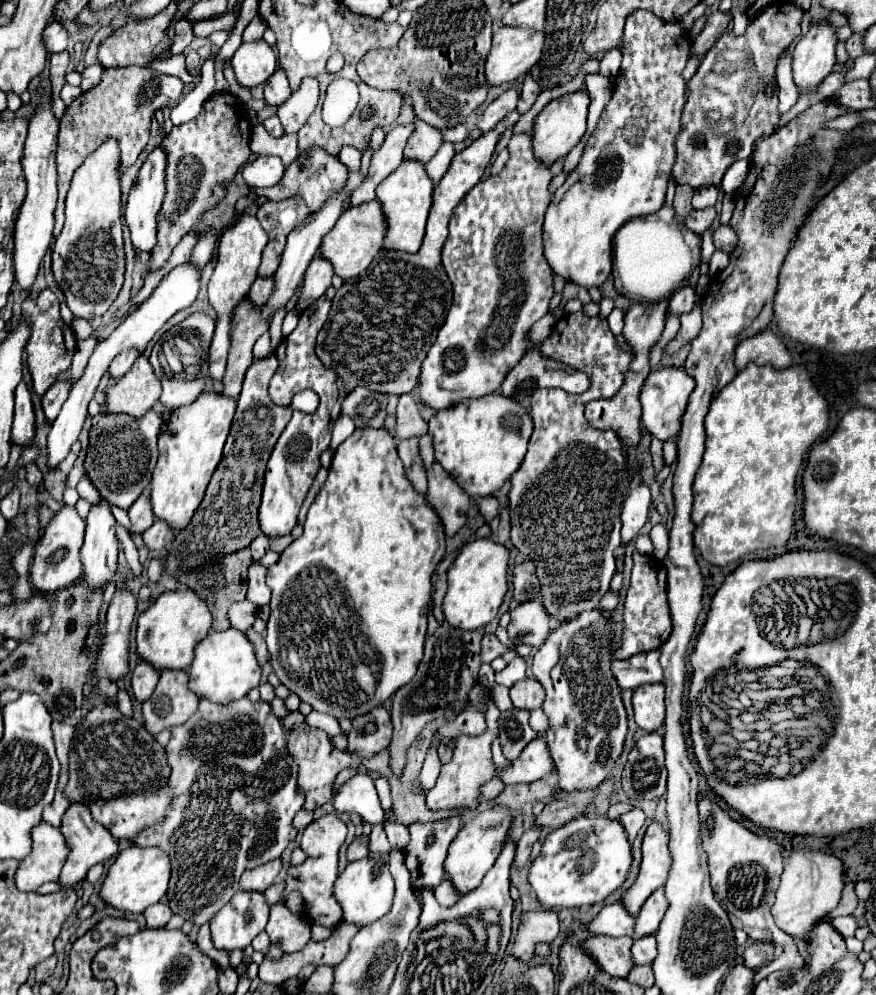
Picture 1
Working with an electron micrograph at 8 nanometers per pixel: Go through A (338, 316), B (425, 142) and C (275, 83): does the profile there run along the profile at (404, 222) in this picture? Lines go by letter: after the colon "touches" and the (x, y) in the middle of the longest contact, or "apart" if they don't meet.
A: touches (423, 235)
B: touches (415, 160)
C: apart

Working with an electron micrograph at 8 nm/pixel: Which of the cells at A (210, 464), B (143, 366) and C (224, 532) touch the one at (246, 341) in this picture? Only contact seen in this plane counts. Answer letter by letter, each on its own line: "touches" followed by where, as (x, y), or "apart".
A: touches (228, 396)
B: apart
C: touches (243, 380)

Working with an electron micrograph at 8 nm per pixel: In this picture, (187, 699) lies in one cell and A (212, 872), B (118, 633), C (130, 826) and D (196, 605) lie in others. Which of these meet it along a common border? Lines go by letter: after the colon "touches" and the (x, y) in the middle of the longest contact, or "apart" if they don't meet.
A: touches (189, 717)
B: apart
C: touches (147, 731)
D: touches (174, 669)

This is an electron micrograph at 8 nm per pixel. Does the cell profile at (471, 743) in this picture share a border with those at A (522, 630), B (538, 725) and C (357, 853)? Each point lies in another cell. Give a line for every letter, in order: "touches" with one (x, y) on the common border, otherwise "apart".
A: apart
B: apart
C: apart

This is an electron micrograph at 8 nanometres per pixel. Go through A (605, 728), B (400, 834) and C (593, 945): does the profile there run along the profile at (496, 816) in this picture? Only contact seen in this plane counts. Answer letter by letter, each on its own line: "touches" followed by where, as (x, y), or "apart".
A: apart
B: apart
C: apart

